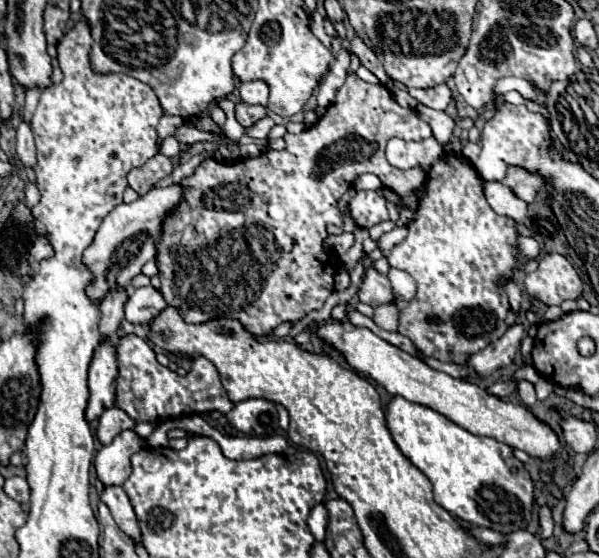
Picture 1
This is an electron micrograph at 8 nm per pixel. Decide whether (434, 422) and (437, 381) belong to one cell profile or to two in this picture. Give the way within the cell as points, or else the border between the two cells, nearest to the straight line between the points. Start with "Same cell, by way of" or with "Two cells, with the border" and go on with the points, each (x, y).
Two cells, with the border (397, 396), (418, 405), (430, 407), (430, 409), (445, 415), (448, 419), (454, 420), (454, 423), (457, 423), (460, 427), (473, 432)

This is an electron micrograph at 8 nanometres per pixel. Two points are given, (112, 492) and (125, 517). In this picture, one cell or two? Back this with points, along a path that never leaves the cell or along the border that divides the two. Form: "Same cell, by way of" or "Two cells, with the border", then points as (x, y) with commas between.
Same cell, by way of (113, 502)

